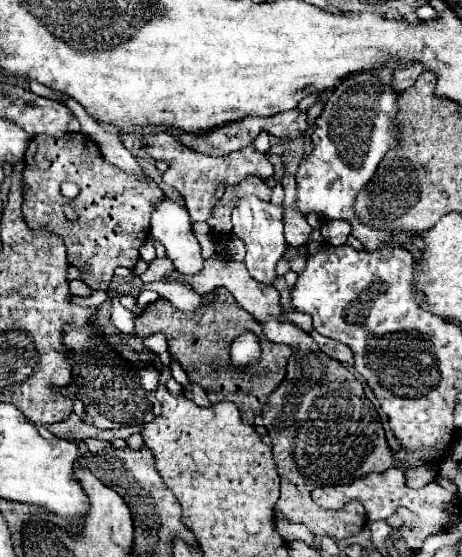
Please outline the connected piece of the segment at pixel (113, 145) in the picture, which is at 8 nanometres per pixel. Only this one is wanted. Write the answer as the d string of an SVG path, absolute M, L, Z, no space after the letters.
M71 97L65 99L65 105L77 115L77 119L79 119L79 123L81 123L81 131L87 133L95 143L99 143L99 149L101 149L103 157L105 157L109 163L117 165L117 167L123 169L125 173L131 173L131 175L135 175L135 177L141 177L141 181L143 181L143 179L149 179L147 173L141 169L141 165L135 161L135 157L133 157L133 155L125 149L125 145L119 141L119 133L117 133L117 131L111 131L109 127L107 127L107 129L99 127L79 105L73 103Z

